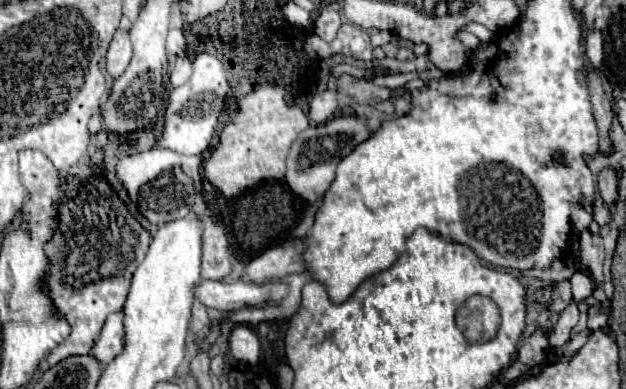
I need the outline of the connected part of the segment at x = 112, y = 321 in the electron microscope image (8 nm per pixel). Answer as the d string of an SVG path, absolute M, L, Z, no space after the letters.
M113 312L107 316L107 322L101 330L99 340L95 342L91 354L101 360L101 364L109 364L115 356L123 352L125 346L125 330L123 330L123 312Z

